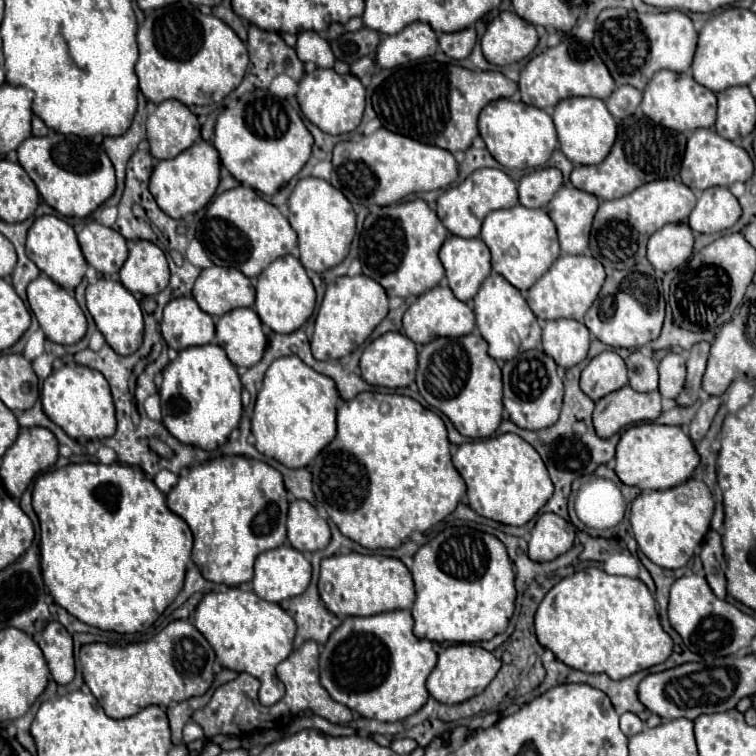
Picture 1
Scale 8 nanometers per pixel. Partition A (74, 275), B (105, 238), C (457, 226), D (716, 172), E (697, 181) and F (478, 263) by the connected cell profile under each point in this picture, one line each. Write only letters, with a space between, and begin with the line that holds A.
A
B
C
D E
F

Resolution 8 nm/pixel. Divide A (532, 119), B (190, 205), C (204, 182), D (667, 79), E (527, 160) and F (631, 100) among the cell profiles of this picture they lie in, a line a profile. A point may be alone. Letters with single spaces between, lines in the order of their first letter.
A E
B C
D
F

